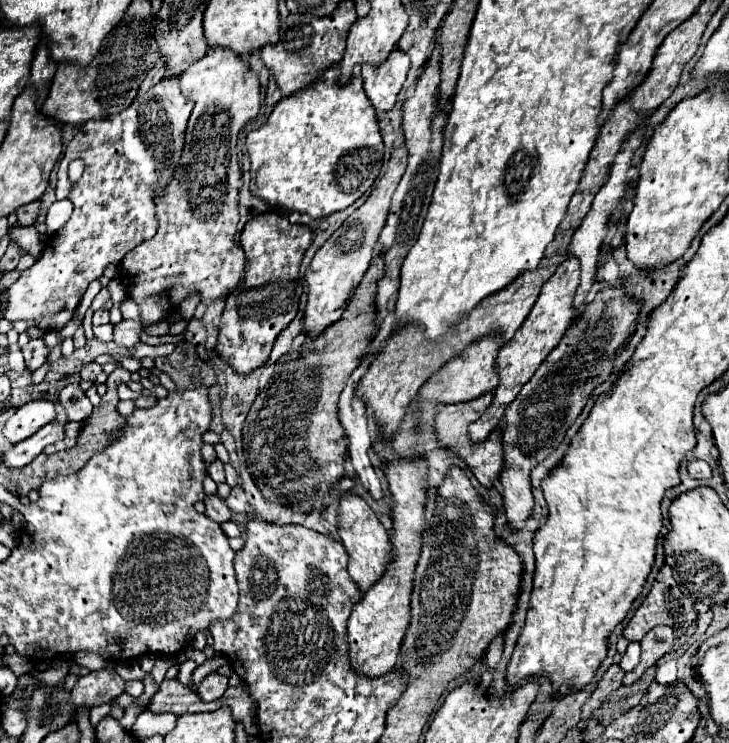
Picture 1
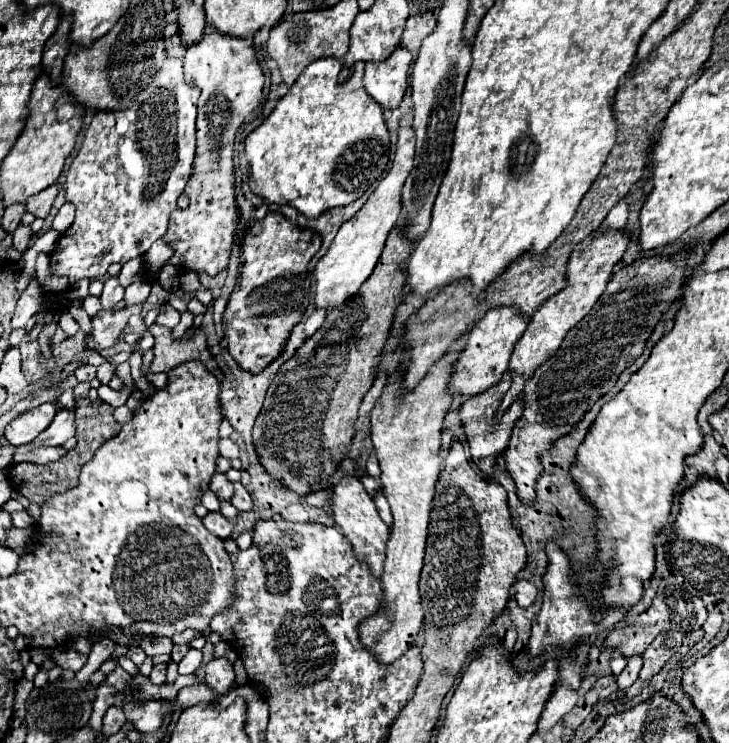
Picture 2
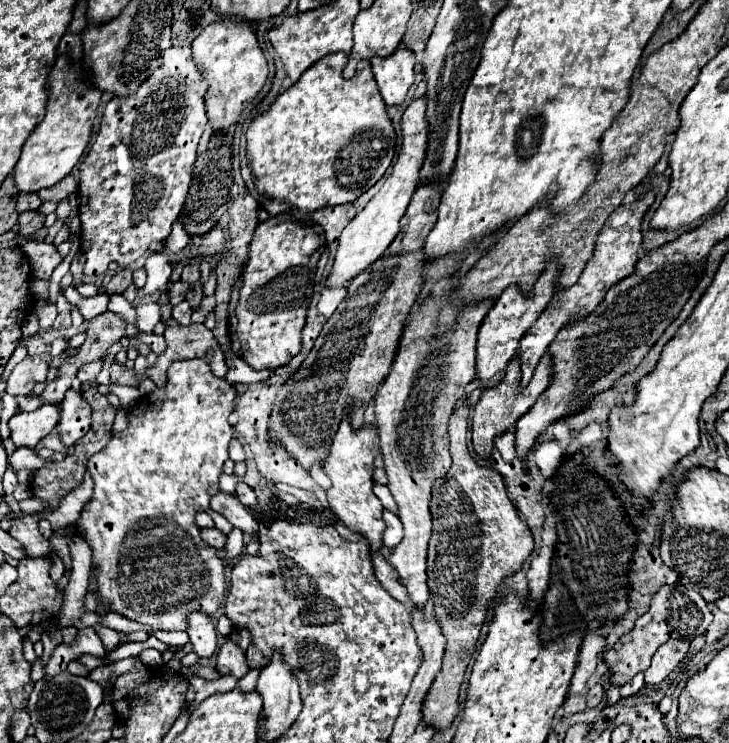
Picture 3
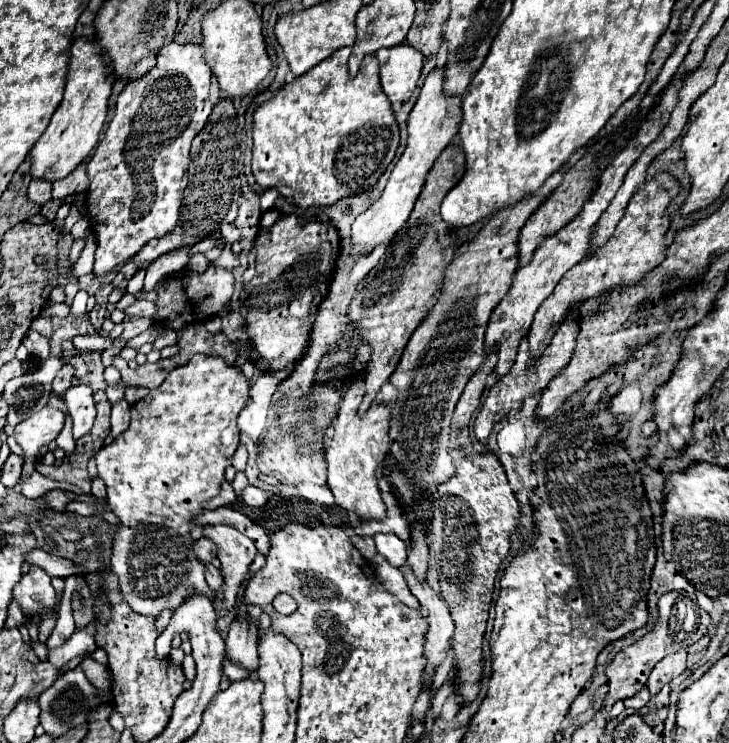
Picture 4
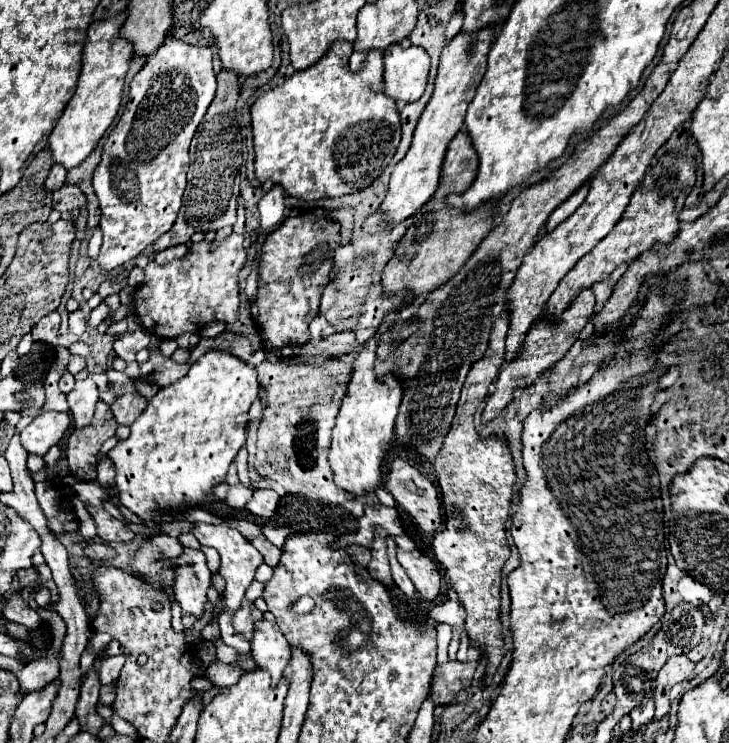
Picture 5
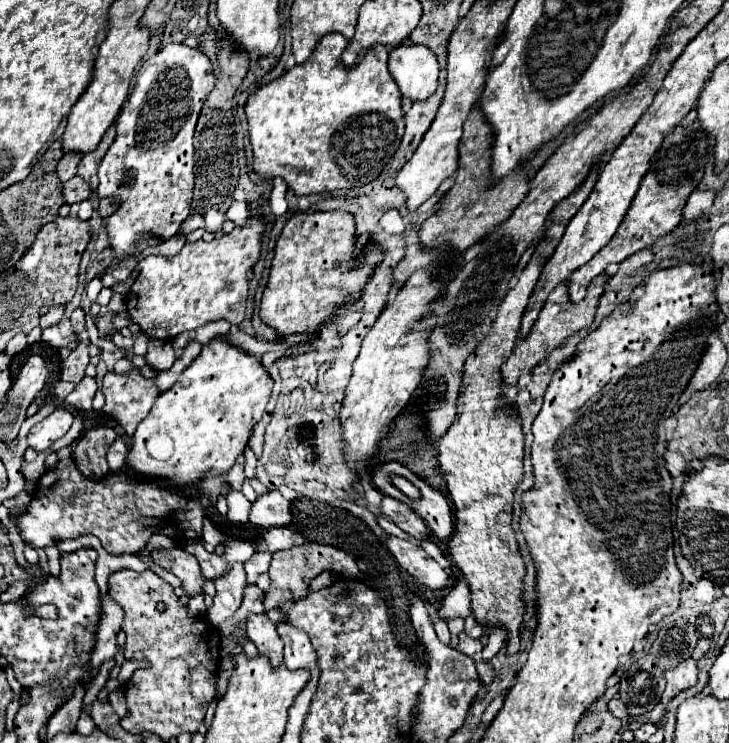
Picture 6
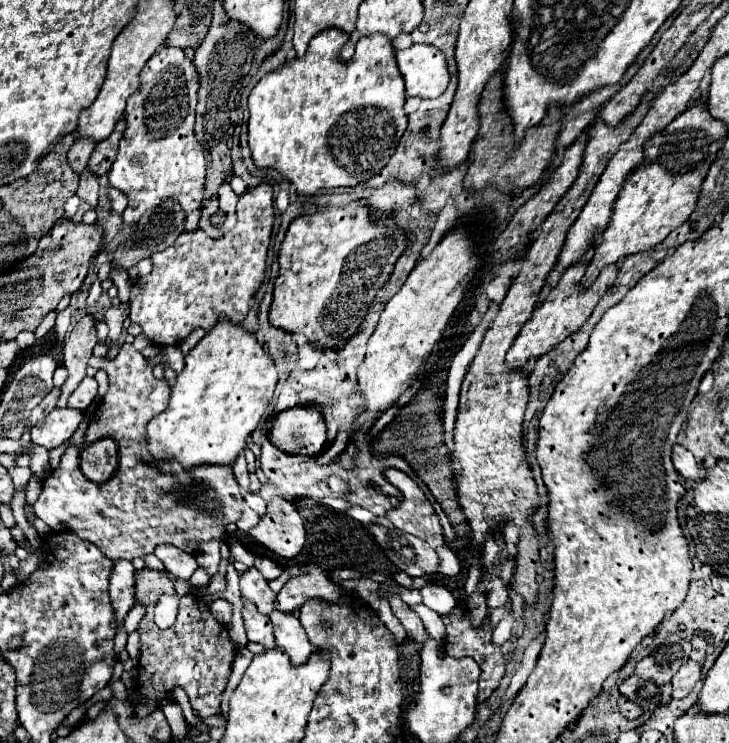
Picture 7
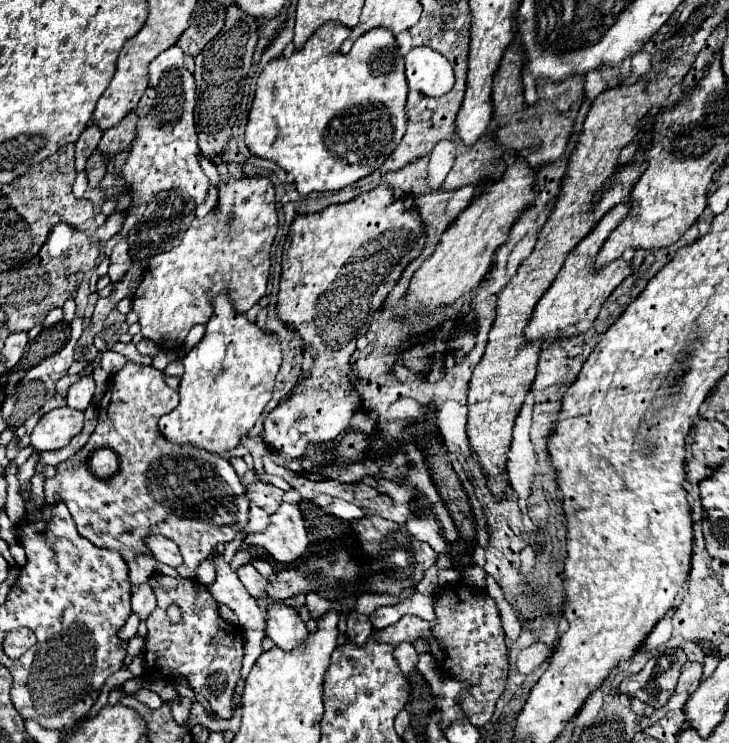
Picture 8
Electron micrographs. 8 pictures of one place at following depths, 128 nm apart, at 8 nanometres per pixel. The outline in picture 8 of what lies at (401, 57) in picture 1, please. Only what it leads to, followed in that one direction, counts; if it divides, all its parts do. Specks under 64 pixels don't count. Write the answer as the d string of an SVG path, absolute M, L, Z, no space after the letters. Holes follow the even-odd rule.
M412 48L404 56L404 62L406 62L406 78L408 78L410 90L418 90L424 96L434 96L434 98L452 90L454 72L452 72L450 62L440 52L436 52L432 48Z

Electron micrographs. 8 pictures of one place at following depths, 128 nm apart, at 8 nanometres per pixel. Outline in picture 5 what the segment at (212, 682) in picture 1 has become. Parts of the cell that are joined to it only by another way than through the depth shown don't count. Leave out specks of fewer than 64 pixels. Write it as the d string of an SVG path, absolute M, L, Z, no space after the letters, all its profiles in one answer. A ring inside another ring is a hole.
M244 600L242 606L236 610L232 620L234 620L236 632L240 632L248 642L252 642L252 638L254 638L254 624L258 620L262 620L262 612L250 600Z

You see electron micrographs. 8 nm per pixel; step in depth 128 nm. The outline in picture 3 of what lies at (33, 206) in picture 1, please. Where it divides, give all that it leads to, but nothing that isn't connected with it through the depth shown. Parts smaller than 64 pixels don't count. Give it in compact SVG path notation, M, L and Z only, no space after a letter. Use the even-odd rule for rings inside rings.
M66 176L66 178L62 178L58 184L54 184L54 186L50 186L50 188L44 188L44 190L40 190L40 192L36 192L36 194L38 194L38 198L40 198L42 202L60 202L60 200L64 200L70 192L74 192L74 188L76 188L74 178L72 178L72 176Z

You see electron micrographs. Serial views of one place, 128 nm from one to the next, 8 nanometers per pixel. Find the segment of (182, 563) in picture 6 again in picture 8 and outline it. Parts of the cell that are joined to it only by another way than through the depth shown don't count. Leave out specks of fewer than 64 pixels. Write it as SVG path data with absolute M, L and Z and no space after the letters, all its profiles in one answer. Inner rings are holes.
M152 536L152 538L146 540L146 544L148 544L152 556L158 562L164 562L164 564L168 564L172 568L178 568L182 564L180 550L178 550L178 546L172 540L168 540L164 536Z

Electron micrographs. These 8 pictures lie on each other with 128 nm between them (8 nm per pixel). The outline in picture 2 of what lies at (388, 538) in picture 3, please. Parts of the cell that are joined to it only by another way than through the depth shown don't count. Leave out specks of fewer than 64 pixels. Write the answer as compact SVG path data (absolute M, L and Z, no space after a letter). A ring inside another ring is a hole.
M376 492L372 498L374 498L374 504L376 504L376 508L378 508L380 518L390 526L390 524L392 524L392 514L390 514L390 506L388 506L386 496L384 496L382 492Z

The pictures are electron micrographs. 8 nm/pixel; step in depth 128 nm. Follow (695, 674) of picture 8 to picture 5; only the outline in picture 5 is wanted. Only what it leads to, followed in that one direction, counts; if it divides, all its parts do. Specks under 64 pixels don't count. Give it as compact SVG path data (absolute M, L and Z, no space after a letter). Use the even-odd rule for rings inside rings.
M678 656L668 658L668 664L666 664L666 666L662 666L662 670L658 672L656 687L654 689L654 718L656 720L660 720L670 711L670 688L672 688L676 682L690 680L690 676L692 676L694 662L692 662L688 656L686 656L686 658L680 658L680 660L682 660L682 664L678 664ZM674 660L676 660L676 662L674 662Z

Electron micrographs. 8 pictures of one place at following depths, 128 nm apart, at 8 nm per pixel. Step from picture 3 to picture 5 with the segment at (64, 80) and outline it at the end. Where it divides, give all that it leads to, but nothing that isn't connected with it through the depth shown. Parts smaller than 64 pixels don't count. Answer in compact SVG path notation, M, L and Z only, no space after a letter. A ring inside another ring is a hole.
M126 14L106 18L102 22L94 22L88 28L88 42L82 50L82 70L78 78L78 86L74 96L68 100L62 116L58 118L54 130L48 136L48 148L52 152L52 162L64 166L66 170L76 168L88 154L98 146L100 138L112 124L118 114L122 100L124 74L130 64L132 46L128 40L118 36L118 28L122 26Z

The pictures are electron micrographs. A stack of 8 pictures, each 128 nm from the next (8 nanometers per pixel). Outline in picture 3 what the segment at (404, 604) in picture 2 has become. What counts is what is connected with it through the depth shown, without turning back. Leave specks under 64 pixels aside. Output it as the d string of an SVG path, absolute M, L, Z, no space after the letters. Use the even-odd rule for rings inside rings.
M442 278L436 282L430 290L430 296L424 298L420 308L416 310L412 322L404 330L404 336L398 346L398 354L392 362L390 374L382 382L376 398L374 398L374 414L376 414L376 426L378 426L378 438L380 438L380 450L384 456L384 468L388 474L388 488L398 504L398 518L404 524L404 538L402 542L390 552L386 558L388 564L396 570L400 582L408 590L410 606L426 606L428 602L428 586L426 586L426 550L428 540L432 532L432 516L430 516L430 490L434 480L442 478L452 460L448 454L448 418L460 398L466 396L466 384L474 380L474 358L476 358L476 334L478 326L488 314L492 300L478 302L474 306L466 306L458 314L456 326L438 326L436 316L444 302L444 294L448 294L454 288L454 282L450 278Z

